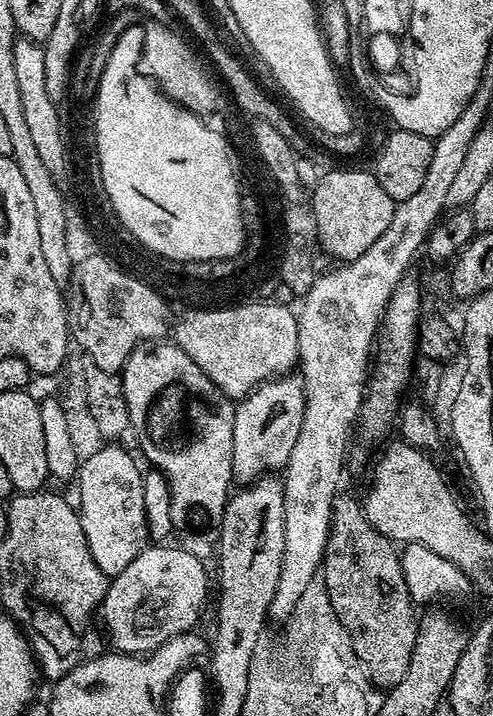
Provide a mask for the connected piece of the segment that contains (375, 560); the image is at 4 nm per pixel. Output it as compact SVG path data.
M337 494L332 503L332 521L322 565L322 583L328 592L330 606L334 606L334 614L338 614L338 622L342 622L342 626L350 634L350 642L354 646L354 654L360 659L361 669L377 689L387 690L398 686L398 682L406 678L406 670L410 670L410 658L414 654L418 627L418 608L406 586L397 545L370 523L364 513L364 505L357 497L355 500L352 496L344 495Z

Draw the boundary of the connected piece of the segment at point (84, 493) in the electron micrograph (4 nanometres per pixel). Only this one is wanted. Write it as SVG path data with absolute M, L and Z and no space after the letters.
M104 446L93 456L85 455L80 465L78 481L80 480L80 504L78 511L82 530L86 534L86 546L90 546L90 554L94 562L98 562L98 570L111 578L117 576L142 550L149 547L150 537L146 526L146 502L142 500L142 468L136 465L136 460L124 449L124 446Z

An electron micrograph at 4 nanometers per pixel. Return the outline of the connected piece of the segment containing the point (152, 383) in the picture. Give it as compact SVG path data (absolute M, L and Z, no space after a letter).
M145 342L135 348L130 354L130 358L126 358L122 371L118 376L120 388L124 391L124 401L126 402L126 410L130 410L130 422L132 423L132 431L135 439L140 439L140 448L144 451L144 456L149 460L153 469L163 472L170 486L170 494L172 495L172 506L177 513L188 512L191 508L197 508L200 512L205 512L212 519L212 522L218 522L224 516L224 508L228 505L228 498L234 488L234 477L232 475L232 451L234 450L234 414L236 413L236 404L233 397L227 396L222 390L218 390L218 386L214 386L214 382L210 382L210 378L206 378L206 374L198 366L198 362L194 362L194 358L190 354L186 354L176 345L175 342Z

